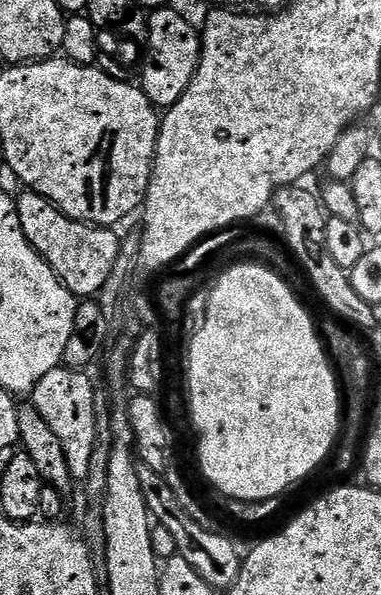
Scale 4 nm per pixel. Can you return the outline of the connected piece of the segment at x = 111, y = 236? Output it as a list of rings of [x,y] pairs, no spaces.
[[[24,191],[24,194],[16,197],[16,206],[26,239],[55,271],[62,284],[77,299],[92,299],[99,295],[118,260],[121,234],[116,234],[117,230],[112,227],[75,221],[40,193]]]

